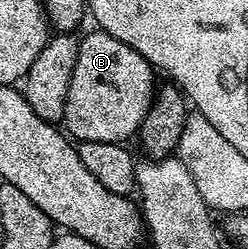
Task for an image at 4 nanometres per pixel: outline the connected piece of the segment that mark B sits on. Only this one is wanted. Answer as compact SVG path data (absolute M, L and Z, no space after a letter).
M105 30L93 31L80 38L78 64L74 64L74 76L70 76L62 126L77 143L86 140L127 143L128 138L139 135L142 120L146 120L146 112L158 89L157 75L154 67L134 52L134 48L122 44L122 40L114 40Z

